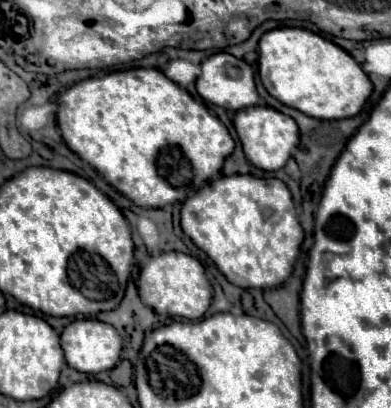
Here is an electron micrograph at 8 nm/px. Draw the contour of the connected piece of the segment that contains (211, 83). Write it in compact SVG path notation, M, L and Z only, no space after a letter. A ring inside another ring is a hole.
M229 53L211 55L205 63L201 63L201 75L197 79L197 93L207 103L219 105L229 111L239 111L243 107L257 105L259 101L251 65L247 65L243 59L235 59ZM227 63L233 63L241 69L239 79L231 79L225 73Z

